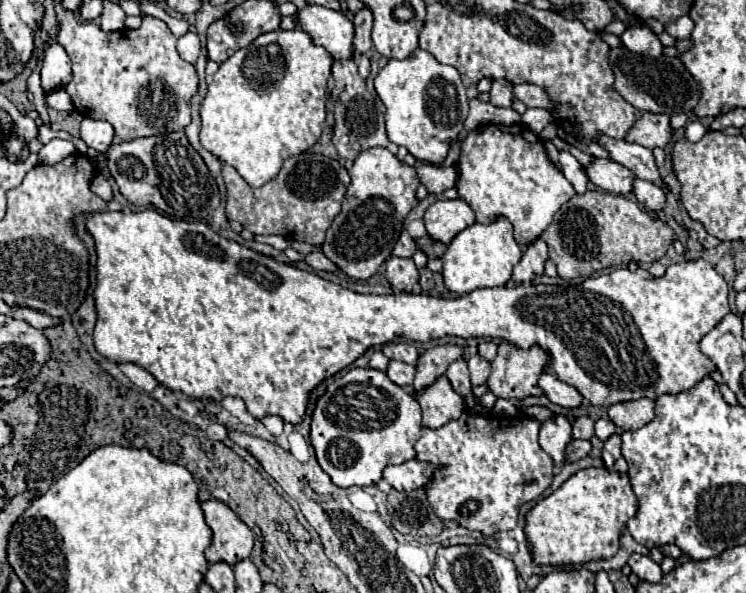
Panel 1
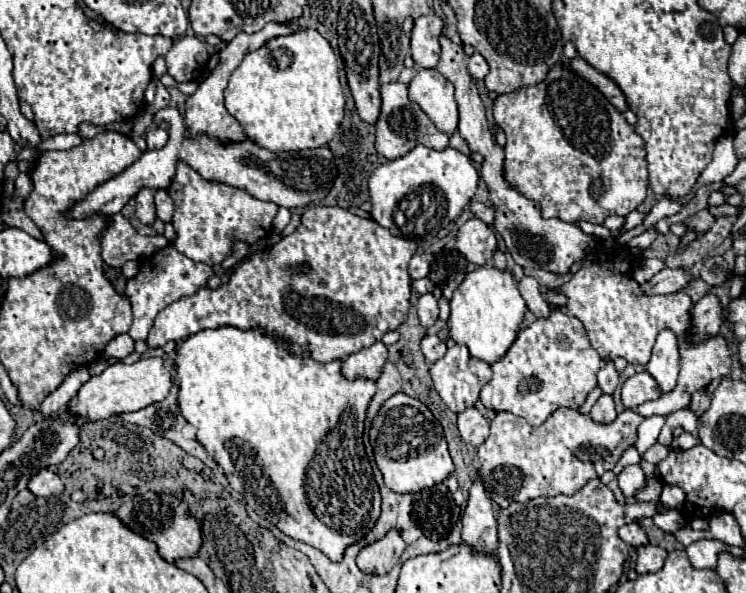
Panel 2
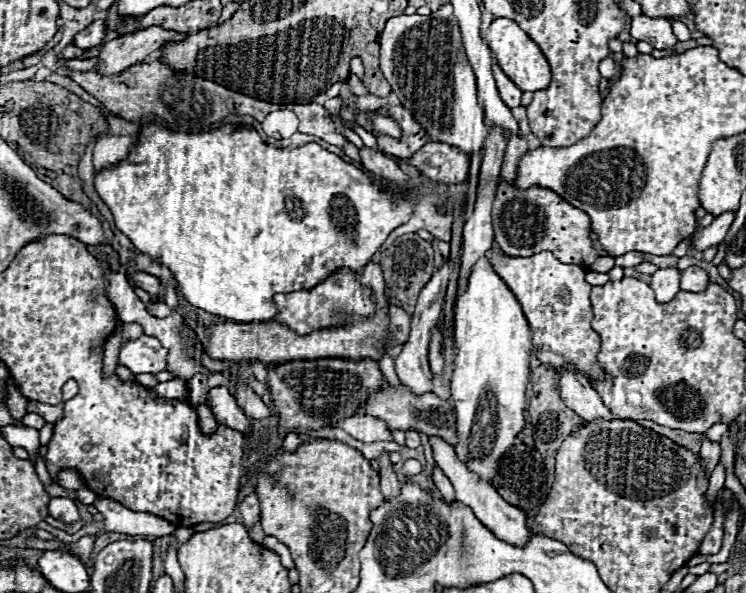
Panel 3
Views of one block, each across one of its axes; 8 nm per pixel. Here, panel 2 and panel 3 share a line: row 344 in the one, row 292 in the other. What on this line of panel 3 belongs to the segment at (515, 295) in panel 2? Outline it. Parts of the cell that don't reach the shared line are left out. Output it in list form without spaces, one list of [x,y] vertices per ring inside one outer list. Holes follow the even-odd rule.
[[[482,258],[468,280],[468,288],[456,300],[454,316],[456,360],[452,376],[452,398],[456,406],[458,458],[488,484],[498,476],[498,464],[524,430],[526,386],[530,374],[532,330],[510,288]]]

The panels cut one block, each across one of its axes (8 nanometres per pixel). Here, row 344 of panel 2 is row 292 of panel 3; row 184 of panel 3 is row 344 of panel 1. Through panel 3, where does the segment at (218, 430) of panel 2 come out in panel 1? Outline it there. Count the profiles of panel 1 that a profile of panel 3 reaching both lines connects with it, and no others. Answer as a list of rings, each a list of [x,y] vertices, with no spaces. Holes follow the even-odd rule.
[[[142,210],[142,212],[94,212],[88,222],[88,232],[94,236],[96,242],[96,252],[98,252],[98,286],[94,292],[96,298],[96,310],[98,310],[98,322],[94,328],[94,346],[100,356],[108,358],[110,362],[116,364],[138,364],[144,370],[148,370],[162,386],[170,390],[180,390],[188,398],[196,400],[214,400],[222,402],[224,396],[236,396],[242,398],[246,404],[246,410],[256,418],[262,420],[264,416],[280,416],[284,422],[290,424],[300,424],[304,418],[304,412],[308,408],[308,392],[312,392],[324,378],[334,376],[336,372],[344,370],[350,366],[354,360],[358,360],[368,348],[372,346],[382,346],[392,342],[394,338],[406,338],[412,342],[430,342],[436,338],[444,336],[458,336],[458,338],[500,338],[506,342],[512,342],[520,348],[530,348],[538,344],[540,348],[548,350],[550,354],[550,368],[556,372],[556,376],[574,386],[592,406],[600,408],[610,408],[612,404],[618,402],[628,402],[628,400],[638,400],[638,398],[650,398],[656,400],[660,394],[678,394],[682,390],[690,390],[696,386],[698,380],[708,376],[714,370],[714,364],[700,352],[698,342],[702,336],[706,336],[728,312],[728,284],[726,280],[706,262],[706,260],[682,260],[678,264],[668,266],[666,274],[662,278],[654,278],[648,270],[638,268],[636,272],[630,272],[628,268],[618,268],[610,274],[586,278],[580,284],[570,284],[570,286],[516,286],[516,288],[478,288],[470,294],[458,296],[458,298],[434,298],[426,294],[386,294],[386,296],[374,296],[374,294],[358,294],[348,288],[342,288],[334,282],[328,282],[320,278],[318,274],[294,268],[290,264],[276,262],[268,256],[256,254],[254,250],[240,246],[234,240],[226,240],[214,230],[210,230],[202,222],[186,222],[186,220],[176,220],[162,216],[156,210]]]

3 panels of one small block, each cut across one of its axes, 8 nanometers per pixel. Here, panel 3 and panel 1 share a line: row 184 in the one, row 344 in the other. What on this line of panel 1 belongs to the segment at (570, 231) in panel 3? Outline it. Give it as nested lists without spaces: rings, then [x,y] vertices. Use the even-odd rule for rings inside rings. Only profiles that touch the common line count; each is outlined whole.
[[[500,342],[498,344],[498,356],[492,360],[492,374],[488,378],[488,388],[508,400],[522,400],[528,396],[542,396],[542,388],[538,386],[538,378],[550,364],[550,354],[542,350],[540,346],[530,346],[528,350],[518,348],[510,342]]]

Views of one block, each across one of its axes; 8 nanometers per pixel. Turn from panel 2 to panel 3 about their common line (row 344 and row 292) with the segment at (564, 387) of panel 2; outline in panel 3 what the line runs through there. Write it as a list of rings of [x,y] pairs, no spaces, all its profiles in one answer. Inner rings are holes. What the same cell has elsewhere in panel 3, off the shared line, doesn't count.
[[[496,250],[490,256],[490,266],[518,298],[522,312],[534,330],[534,350],[542,364],[554,372],[574,364],[574,368],[590,382],[608,380],[608,374],[598,364],[602,340],[590,326],[592,286],[586,282],[584,268],[578,264],[558,262],[550,252],[538,252],[534,256],[508,256]]]

